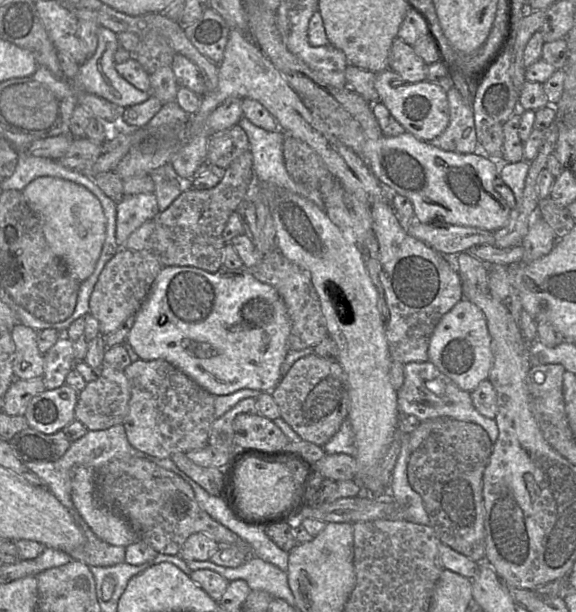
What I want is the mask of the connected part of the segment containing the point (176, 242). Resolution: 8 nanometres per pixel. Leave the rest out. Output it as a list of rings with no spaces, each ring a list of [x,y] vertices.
[[[248,149],[222,171],[223,176],[216,186],[205,190],[191,188],[183,192],[153,219],[155,245],[151,251],[164,267],[191,266],[210,273],[221,271],[223,249],[226,245],[222,232],[230,215],[246,199],[248,185],[253,176],[250,150]]]

